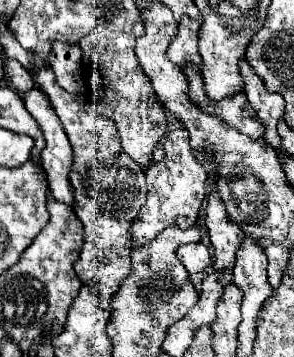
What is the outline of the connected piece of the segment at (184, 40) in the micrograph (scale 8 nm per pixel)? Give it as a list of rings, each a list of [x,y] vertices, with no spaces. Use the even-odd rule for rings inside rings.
[[[189,16],[181,18],[179,32],[167,48],[167,56],[175,66],[185,68],[185,64],[191,64],[201,72],[201,56],[197,52],[197,32],[199,32],[199,28],[201,28],[201,22],[195,22]]]

